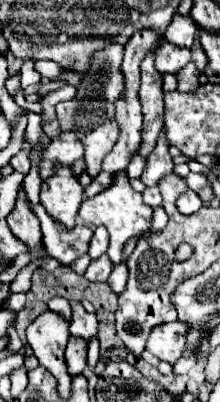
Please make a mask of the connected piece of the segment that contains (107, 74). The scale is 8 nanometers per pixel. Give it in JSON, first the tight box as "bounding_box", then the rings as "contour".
{"bounding_box":[55,44,123,178],"contour":[[[109,44],[105,50],[97,52],[91,68],[87,74],[83,74],[83,82],[77,88],[77,98],[71,102],[61,102],[55,106],[57,120],[61,124],[63,132],[75,132],[79,140],[85,146],[85,162],[89,168],[89,176],[95,178],[101,172],[103,158],[111,152],[119,138],[119,126],[115,120],[115,108],[113,102],[123,90],[123,74],[121,74],[121,60],[123,60],[123,46],[121,44]]]}

